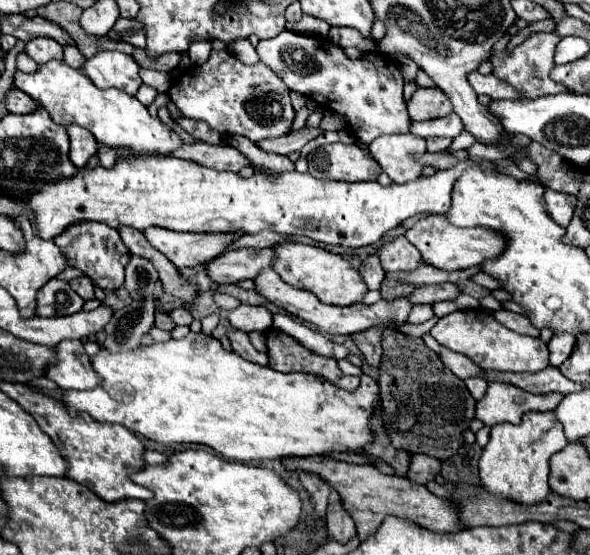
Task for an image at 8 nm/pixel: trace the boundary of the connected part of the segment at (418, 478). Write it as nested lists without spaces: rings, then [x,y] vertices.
[[[413,455],[407,479],[417,485],[425,485],[435,479],[435,475],[441,471],[441,461],[429,455]]]

